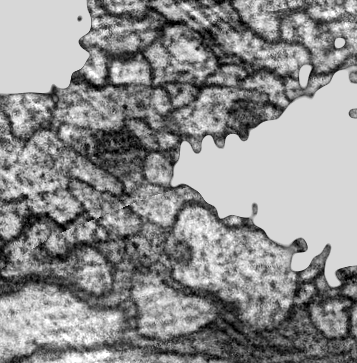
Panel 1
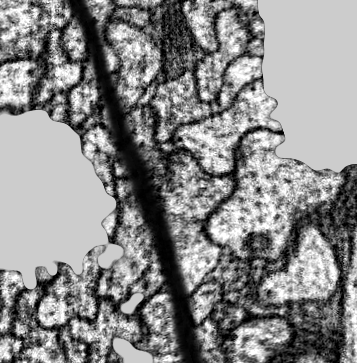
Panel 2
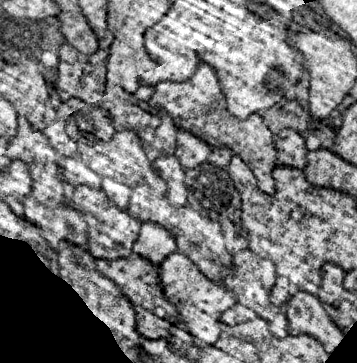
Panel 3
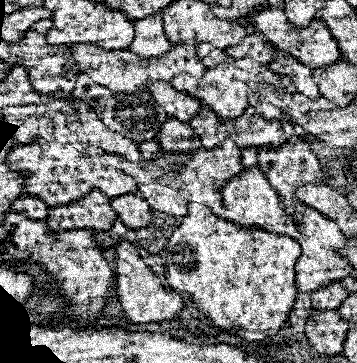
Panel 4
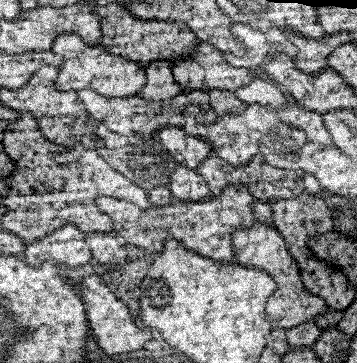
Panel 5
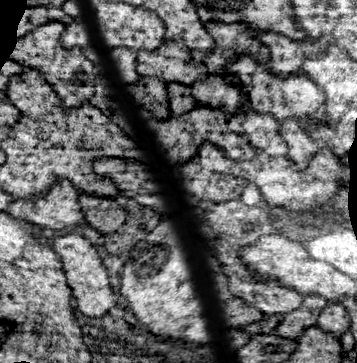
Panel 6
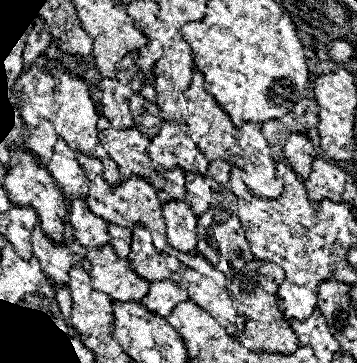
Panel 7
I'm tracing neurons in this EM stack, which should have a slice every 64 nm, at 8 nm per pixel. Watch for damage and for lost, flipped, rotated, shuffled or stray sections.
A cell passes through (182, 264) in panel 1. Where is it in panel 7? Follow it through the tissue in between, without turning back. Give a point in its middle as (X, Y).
(245, 45)

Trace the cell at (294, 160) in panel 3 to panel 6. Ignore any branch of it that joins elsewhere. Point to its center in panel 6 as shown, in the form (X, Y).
(105, 214)

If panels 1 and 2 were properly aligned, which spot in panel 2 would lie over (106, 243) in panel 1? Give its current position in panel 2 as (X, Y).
(217, 324)

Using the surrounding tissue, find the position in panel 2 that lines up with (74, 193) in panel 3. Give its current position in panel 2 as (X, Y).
(96, 124)

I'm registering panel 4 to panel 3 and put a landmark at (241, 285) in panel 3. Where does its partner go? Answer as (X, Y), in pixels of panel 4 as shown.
(52, 55)

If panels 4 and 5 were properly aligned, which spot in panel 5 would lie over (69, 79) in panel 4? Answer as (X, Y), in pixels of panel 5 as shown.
(76, 122)

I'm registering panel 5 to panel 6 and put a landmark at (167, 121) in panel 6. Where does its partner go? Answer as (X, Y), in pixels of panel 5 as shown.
(220, 130)

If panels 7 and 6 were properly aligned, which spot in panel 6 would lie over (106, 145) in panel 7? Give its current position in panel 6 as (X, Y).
(231, 181)

